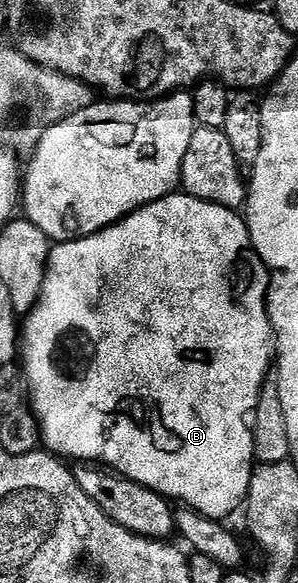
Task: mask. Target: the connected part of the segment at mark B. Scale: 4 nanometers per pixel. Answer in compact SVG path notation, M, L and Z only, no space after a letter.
M174 194L135 210L118 224L107 226L95 234L62 244L54 243L49 249L49 264L45 268L41 295L24 317L19 332L19 360L23 365L27 400L41 428L42 445L52 455L66 461L81 460L77 462L104 466L126 480L159 493L170 502L178 500L178 505L192 508L199 515L218 522L246 503L251 465L254 463L253 430L247 421L263 395L261 387L265 384L265 375L268 372L270 375L271 357L275 352L275 337L269 325L267 284L257 273L259 257L253 248L248 223L237 216L240 215L232 208L215 206L194 196Z

